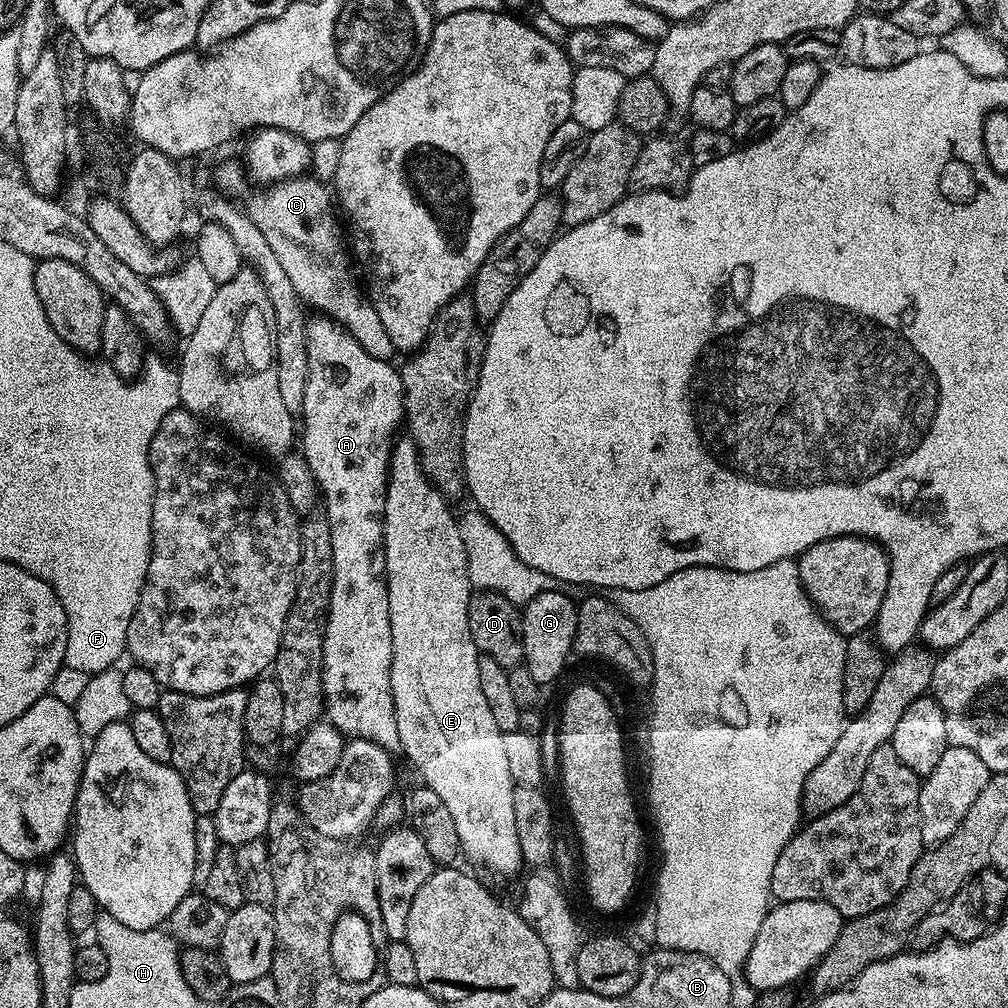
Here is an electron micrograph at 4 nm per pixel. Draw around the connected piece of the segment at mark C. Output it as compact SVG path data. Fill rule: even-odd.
M305 174L256 191L260 192L254 193L246 205L248 217L254 226L258 226L258 230L262 230L262 238L270 242L270 250L274 250L278 263L282 270L286 270L301 301L309 309L316 308L312 310L319 315L343 324L345 330L366 350L366 354L370 354L370 358L391 361L394 349L390 334L386 334L386 326L382 326L382 318L378 318L378 310L374 310L365 289L356 285L348 269L350 256L346 251L345 237L344 240L340 237L342 224L329 185Z

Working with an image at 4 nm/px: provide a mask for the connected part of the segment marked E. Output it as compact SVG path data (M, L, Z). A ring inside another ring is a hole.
M403 438L404 440L397 439L392 445L392 457L388 460L388 489L386 490L386 506L384 507L384 578L388 582L388 601L390 602L390 634L392 635L392 665L390 666L390 686L392 687L392 693L394 694L394 714L396 715L396 721L398 722L398 738L400 739L400 748L402 752L412 759L414 767L420 771L420 776L423 783L430 790L434 790L434 794L438 794L438 798L442 798L442 803L449 808L451 816L454 818L454 827L458 830L458 838L460 839L460 846L463 855L469 856L476 864L481 864L484 868L489 868L492 872L516 872L519 868L522 868L524 859L522 858L522 850L518 846L518 829L514 827L514 789L518 787L515 782L510 778L510 765L507 762L506 754L504 752L502 738L504 733L501 732L498 722L494 722L493 716L490 715L490 706L486 706L486 698L482 695L482 686L478 683L478 658L480 653L476 651L474 646L474 638L470 638L470 622L468 621L468 603L473 594L473 587L471 582L468 581L468 567L466 566L466 546L462 542L462 534L460 533L460 526L457 517L452 517L452 512L448 509L449 501L440 493L439 490L432 485L428 476L422 470L420 465L420 455L416 449L416 443L410 438Z

